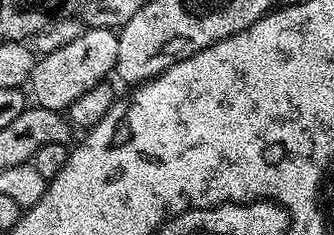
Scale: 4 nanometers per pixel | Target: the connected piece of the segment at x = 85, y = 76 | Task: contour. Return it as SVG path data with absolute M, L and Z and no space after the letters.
M85 29L84 33L78 36L78 40L70 40L70 44L62 44L62 48L58 48L56 52L43 55L37 61L30 79L32 94L36 97L33 98L35 105L46 108L47 110L67 111L68 106L74 104L74 100L78 100L78 96L82 96L82 92L90 92L90 88L94 88L94 84L105 81L115 71L117 56L117 31Z

